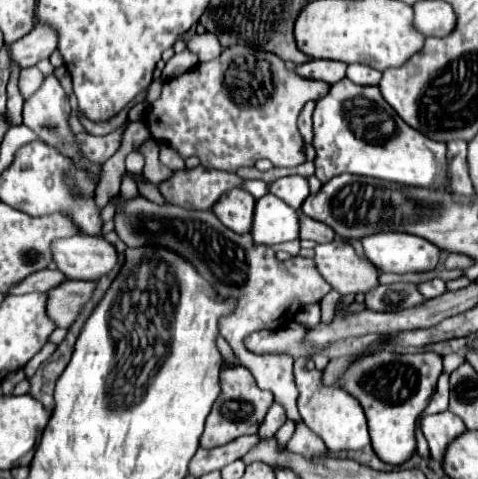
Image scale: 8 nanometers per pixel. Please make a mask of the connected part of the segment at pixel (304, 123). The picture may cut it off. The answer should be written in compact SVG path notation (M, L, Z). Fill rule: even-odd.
M309 101L309 103L303 107L301 115L299 115L299 131L301 131L305 143L313 143L313 121L311 121L313 109L315 109L315 101Z

